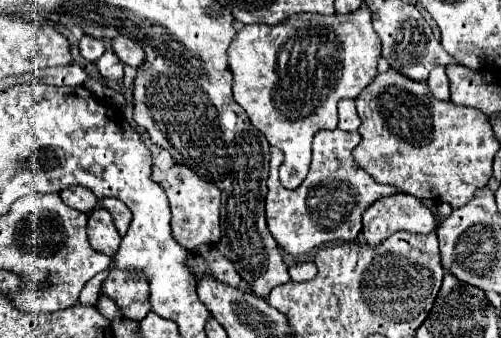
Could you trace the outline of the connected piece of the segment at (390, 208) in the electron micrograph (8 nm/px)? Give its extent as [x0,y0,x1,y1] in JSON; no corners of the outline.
[363,192,435,246]

